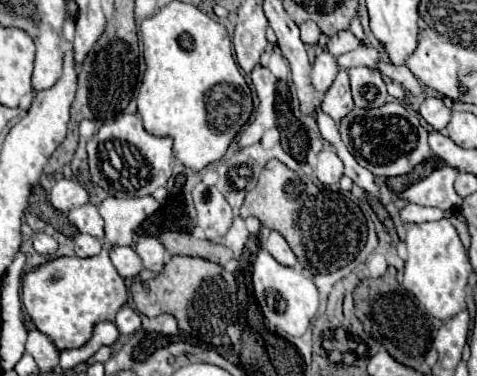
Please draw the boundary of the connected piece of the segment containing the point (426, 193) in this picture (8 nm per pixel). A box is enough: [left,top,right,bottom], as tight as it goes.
[401,167,461,209]

